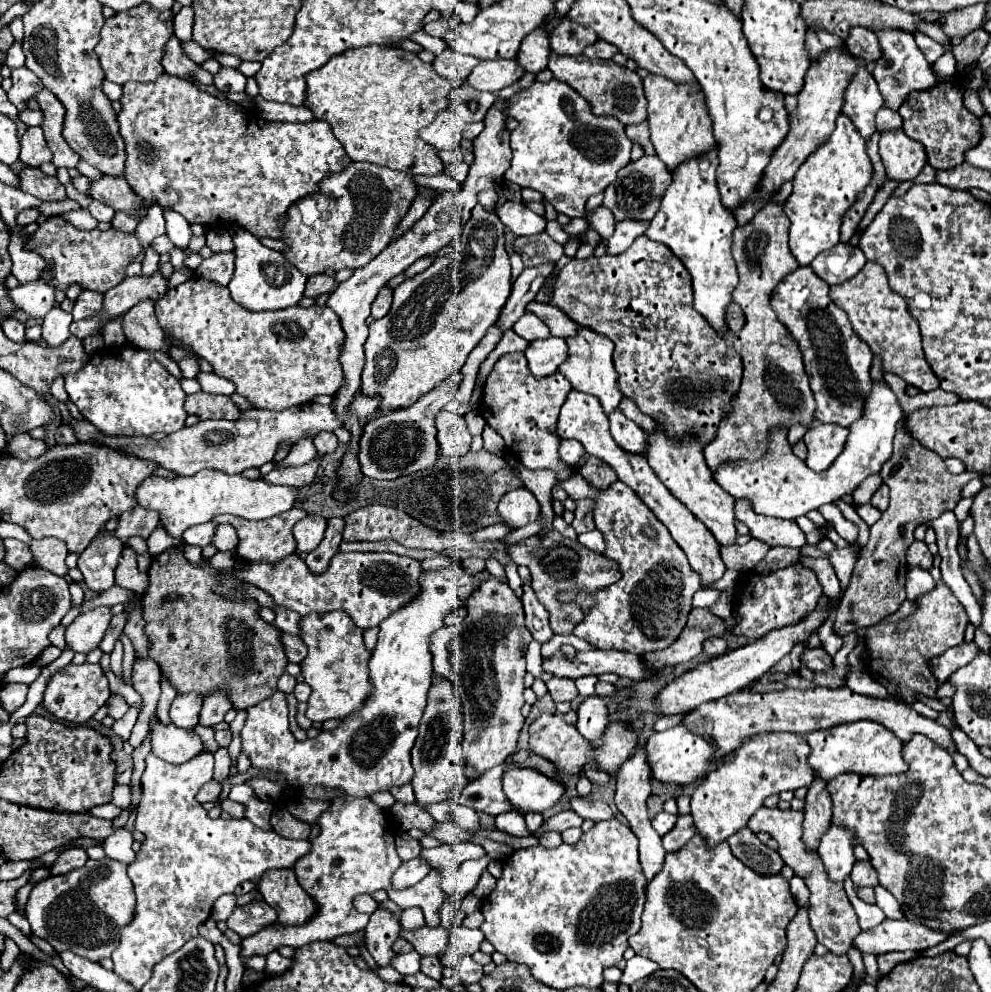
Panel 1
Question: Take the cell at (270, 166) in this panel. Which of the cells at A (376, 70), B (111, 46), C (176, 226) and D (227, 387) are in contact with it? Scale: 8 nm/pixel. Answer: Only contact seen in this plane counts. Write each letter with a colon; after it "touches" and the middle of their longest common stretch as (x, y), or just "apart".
A: touches (336, 137)
B: touches (143, 81)
C: touches (179, 213)
D: apart

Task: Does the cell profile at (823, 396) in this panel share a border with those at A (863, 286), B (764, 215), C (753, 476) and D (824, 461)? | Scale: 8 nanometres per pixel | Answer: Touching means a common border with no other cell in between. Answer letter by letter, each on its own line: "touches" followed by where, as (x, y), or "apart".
A: touches (850, 322)
B: touches (794, 340)
C: touches (866, 401)
D: touches (825, 423)

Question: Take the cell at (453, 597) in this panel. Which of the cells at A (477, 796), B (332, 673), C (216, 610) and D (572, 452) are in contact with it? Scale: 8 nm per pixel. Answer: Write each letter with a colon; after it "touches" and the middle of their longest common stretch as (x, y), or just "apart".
A: apart
B: touches (369, 692)
C: touches (261, 700)
D: apart

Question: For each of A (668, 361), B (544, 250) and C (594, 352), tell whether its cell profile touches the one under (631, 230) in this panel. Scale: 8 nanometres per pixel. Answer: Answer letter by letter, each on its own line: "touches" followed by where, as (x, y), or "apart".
A: touches (627, 248)
B: apart
C: apart

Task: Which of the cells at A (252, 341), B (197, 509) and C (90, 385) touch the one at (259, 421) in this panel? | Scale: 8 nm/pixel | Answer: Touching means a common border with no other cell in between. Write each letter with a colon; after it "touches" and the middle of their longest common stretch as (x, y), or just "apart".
A: touches (281, 410)
B: touches (211, 469)
C: touches (113, 436)

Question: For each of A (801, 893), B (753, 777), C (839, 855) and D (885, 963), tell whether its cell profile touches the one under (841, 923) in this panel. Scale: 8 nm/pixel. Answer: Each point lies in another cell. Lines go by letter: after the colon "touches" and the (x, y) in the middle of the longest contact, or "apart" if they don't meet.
A: touches (806, 886)
B: touches (753, 814)
C: touches (826, 871)
D: apart

